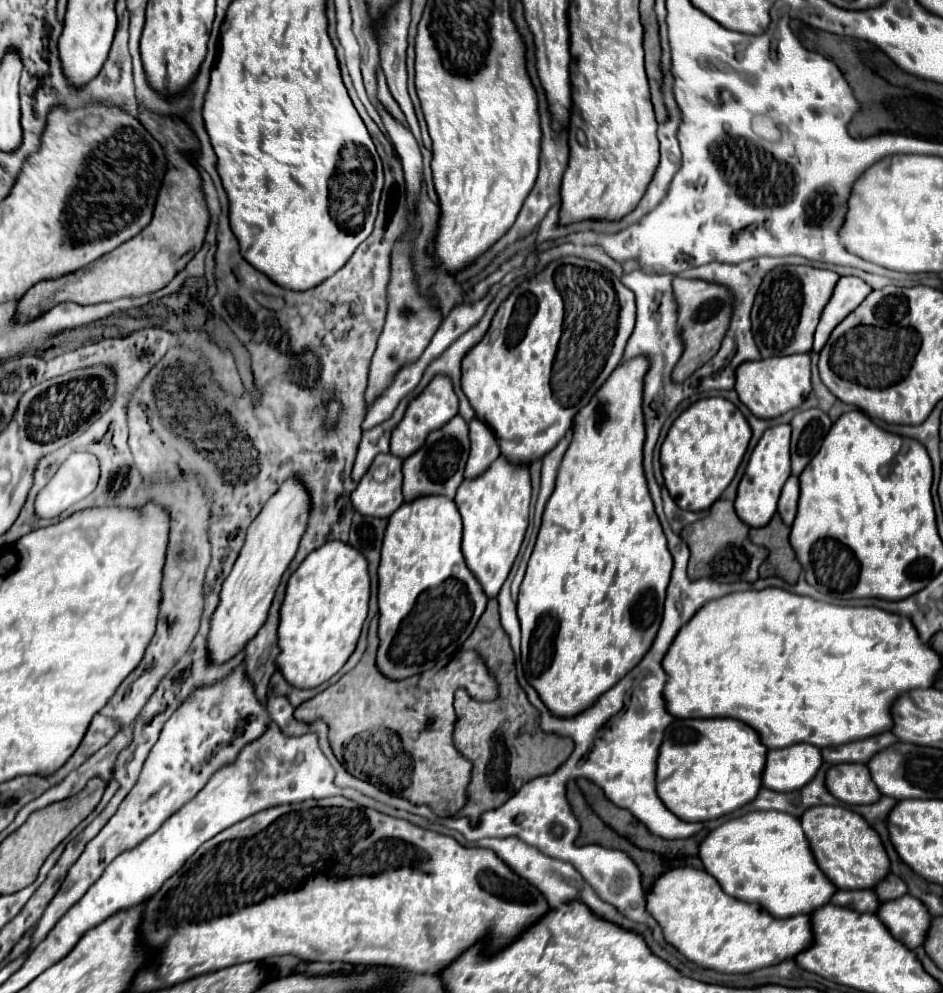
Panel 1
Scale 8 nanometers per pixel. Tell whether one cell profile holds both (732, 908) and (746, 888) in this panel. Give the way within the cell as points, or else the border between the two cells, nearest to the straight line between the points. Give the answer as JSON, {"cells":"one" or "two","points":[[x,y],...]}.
{"cells":"two","points":[[703,868],[703,870],[710,872],[710,875],[718,880],[724,893],[742,901],[758,902],[770,915],[777,918],[788,918],[794,915]]}

